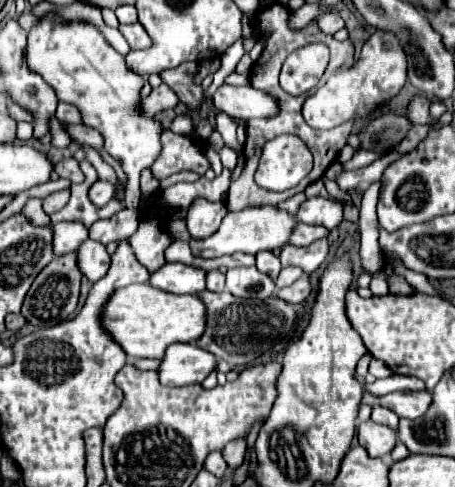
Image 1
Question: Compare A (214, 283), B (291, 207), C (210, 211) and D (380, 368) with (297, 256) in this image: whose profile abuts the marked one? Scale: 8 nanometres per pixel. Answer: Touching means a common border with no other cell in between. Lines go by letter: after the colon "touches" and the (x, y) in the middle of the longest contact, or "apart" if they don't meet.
A: apart
B: apart
C: apart
D: apart

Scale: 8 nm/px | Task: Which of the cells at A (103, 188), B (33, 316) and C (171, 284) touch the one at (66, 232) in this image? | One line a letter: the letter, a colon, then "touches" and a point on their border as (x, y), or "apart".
A: apart
B: touches (65, 253)
C: apart

